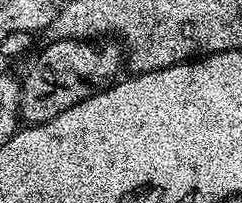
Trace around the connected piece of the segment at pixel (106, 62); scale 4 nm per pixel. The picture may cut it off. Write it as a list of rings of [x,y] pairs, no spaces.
[[[84,39],[50,41],[35,57],[34,64],[26,71],[26,76],[21,76],[22,92],[18,110],[21,122],[33,125],[52,121],[52,117],[60,117],[64,109],[72,109],[72,105],[84,101],[94,94],[96,89],[105,88],[115,78],[113,75],[124,67],[124,51],[117,45],[119,46],[114,41],[102,41],[95,45]]]

